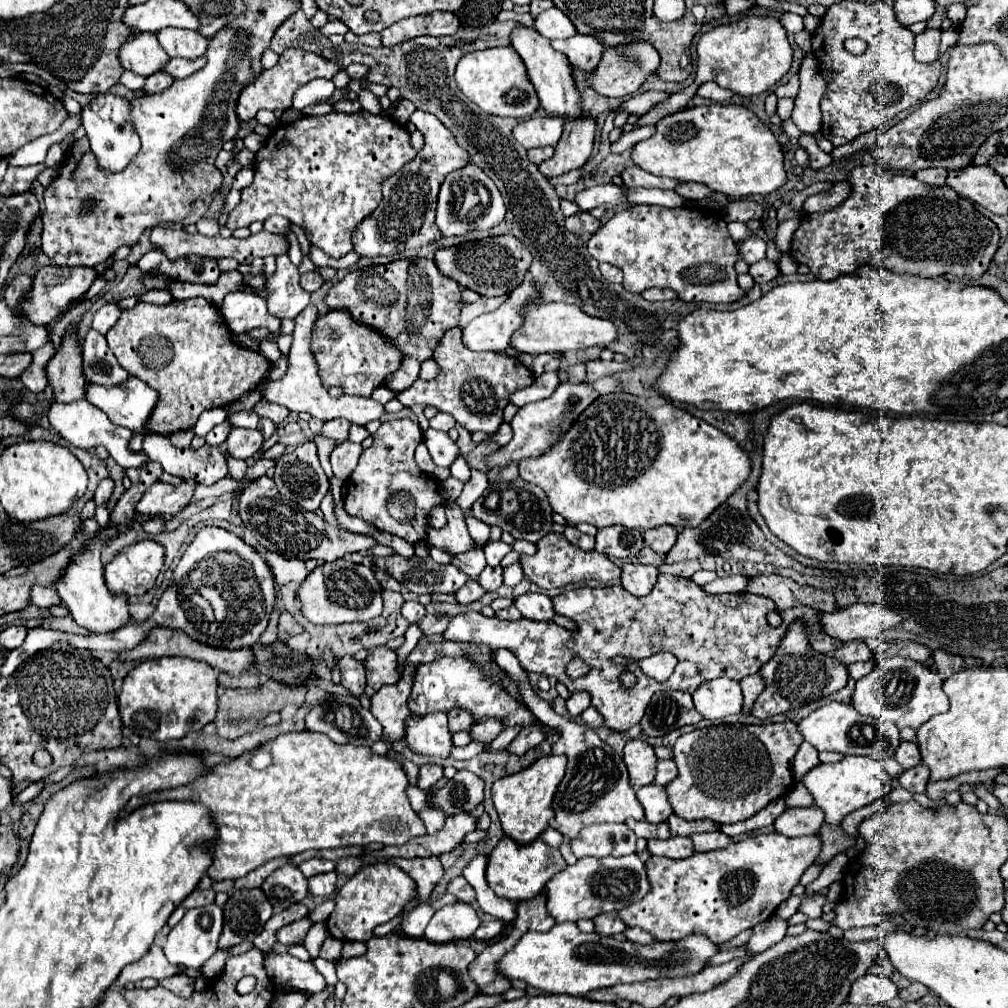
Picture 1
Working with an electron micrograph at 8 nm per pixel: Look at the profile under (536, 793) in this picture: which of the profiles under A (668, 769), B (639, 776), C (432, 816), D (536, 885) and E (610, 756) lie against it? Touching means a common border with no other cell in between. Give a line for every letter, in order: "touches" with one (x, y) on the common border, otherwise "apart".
A: apart
B: apart
C: apart
D: touches (520, 843)
E: touches (558, 784)

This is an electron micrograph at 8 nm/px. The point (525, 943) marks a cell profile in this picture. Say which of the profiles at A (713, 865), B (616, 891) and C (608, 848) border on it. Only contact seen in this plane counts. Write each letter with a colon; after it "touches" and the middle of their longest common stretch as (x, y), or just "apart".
A: touches (689, 935)
B: touches (566, 921)
C: apart

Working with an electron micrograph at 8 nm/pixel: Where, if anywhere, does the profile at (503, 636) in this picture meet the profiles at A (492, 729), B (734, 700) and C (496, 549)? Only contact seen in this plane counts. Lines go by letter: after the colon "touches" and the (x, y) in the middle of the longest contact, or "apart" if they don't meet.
A: apart
B: touches (713, 679)
C: apart

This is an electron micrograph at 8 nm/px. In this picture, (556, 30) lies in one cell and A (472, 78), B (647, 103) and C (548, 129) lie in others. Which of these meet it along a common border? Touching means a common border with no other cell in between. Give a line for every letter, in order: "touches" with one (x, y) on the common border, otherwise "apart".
A: apart
B: apart
C: apart

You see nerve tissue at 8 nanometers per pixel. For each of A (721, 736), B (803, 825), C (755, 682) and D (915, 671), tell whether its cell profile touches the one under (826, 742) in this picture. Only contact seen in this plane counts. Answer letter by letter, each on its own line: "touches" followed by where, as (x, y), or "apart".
A: touches (799, 732)
B: apart
C: apart
D: touches (874, 717)

